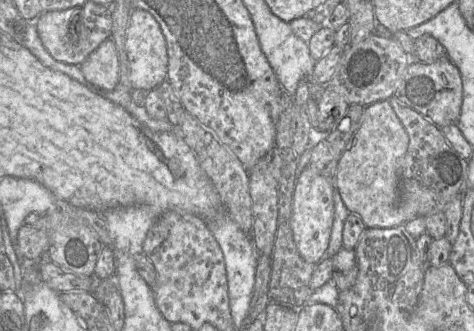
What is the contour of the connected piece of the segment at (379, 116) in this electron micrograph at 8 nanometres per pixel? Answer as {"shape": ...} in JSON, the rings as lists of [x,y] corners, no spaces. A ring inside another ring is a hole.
{"shape":[[[388,100],[364,108],[360,126],[338,161],[333,181],[349,213],[358,215],[366,228],[393,228],[408,222],[398,210],[399,168],[408,144],[409,136]]]}

